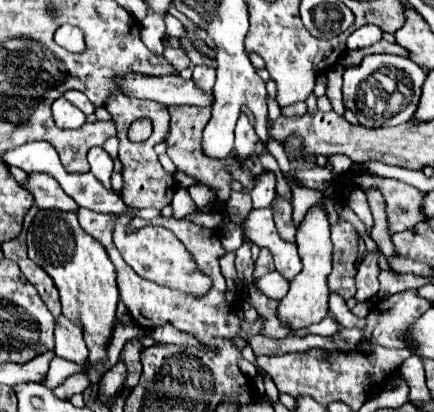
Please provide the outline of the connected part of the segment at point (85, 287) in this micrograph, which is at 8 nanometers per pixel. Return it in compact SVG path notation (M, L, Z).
M39 210L27 230L27 254L53 278L59 290L63 314L69 320L81 322L89 348L89 362L95 364L97 360L103 360L111 340L119 300L115 268L105 248L79 226L77 214L61 210Z

